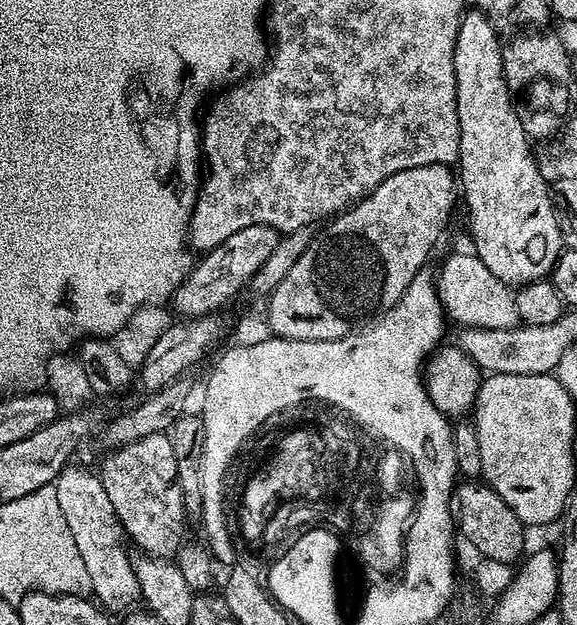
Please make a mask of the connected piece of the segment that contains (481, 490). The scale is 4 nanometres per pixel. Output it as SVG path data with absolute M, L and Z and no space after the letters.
M485 483L462 484L455 488L453 500L456 506L456 525L461 536L462 533L466 536L467 543L479 553L477 555L479 558L513 566L523 556L522 548L526 545L527 530L522 520L489 485Z

